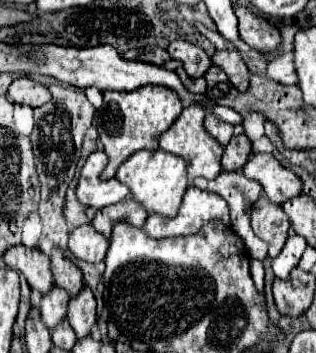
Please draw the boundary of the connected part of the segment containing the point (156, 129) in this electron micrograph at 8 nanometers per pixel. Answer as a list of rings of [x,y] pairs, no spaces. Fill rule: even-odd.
[[[143,86],[133,92],[105,92],[95,122],[103,150],[109,156],[109,164],[103,170],[101,180],[113,178],[119,164],[137,150],[157,150],[159,136],[179,118],[181,110],[181,100],[173,90],[165,86]]]

